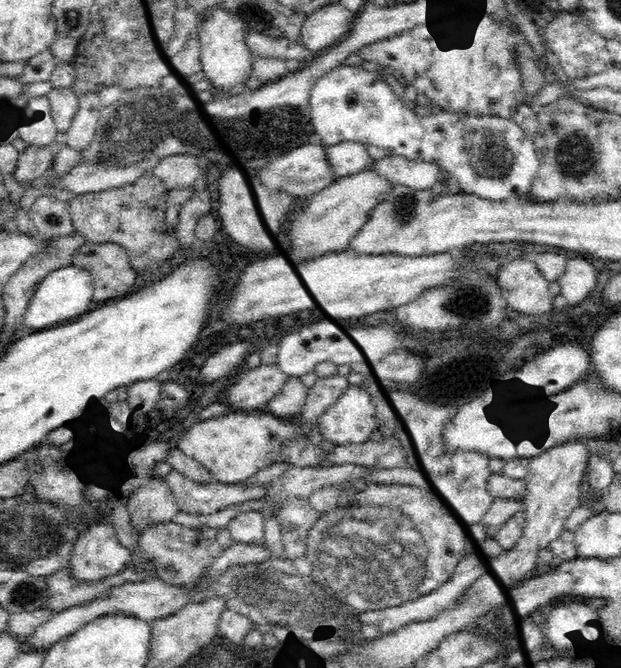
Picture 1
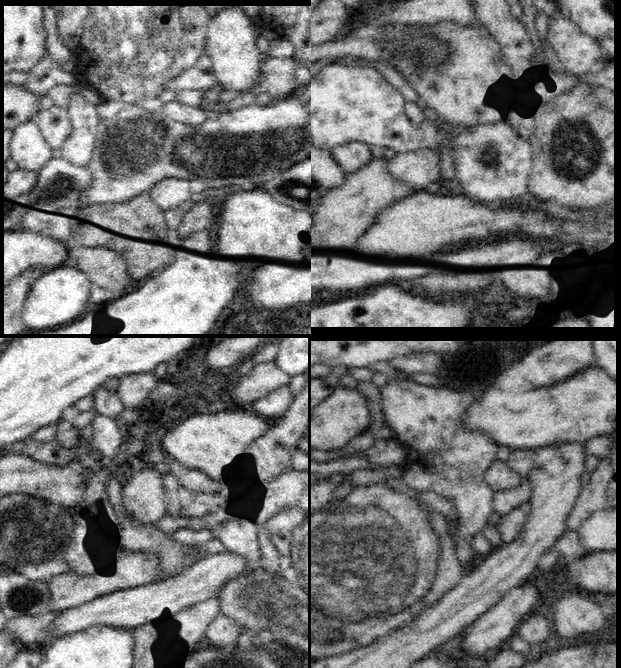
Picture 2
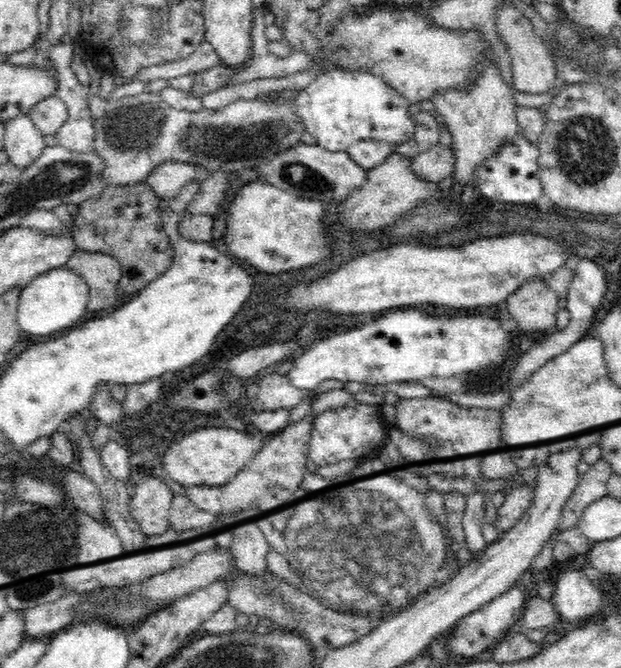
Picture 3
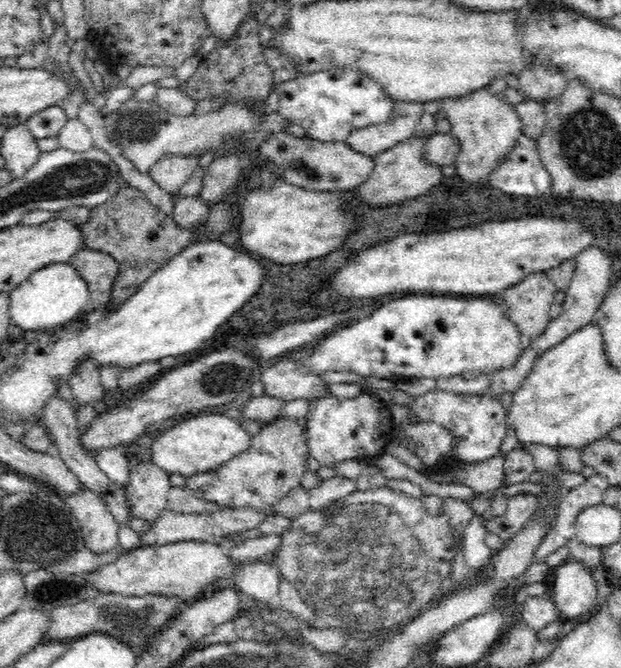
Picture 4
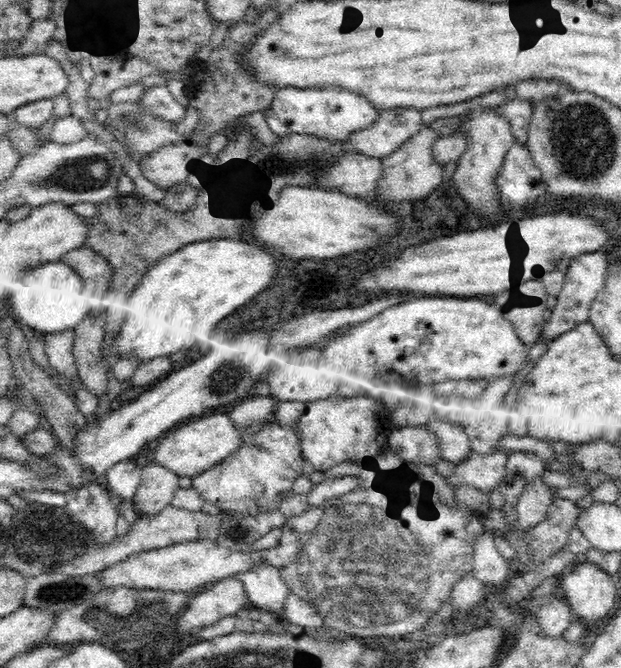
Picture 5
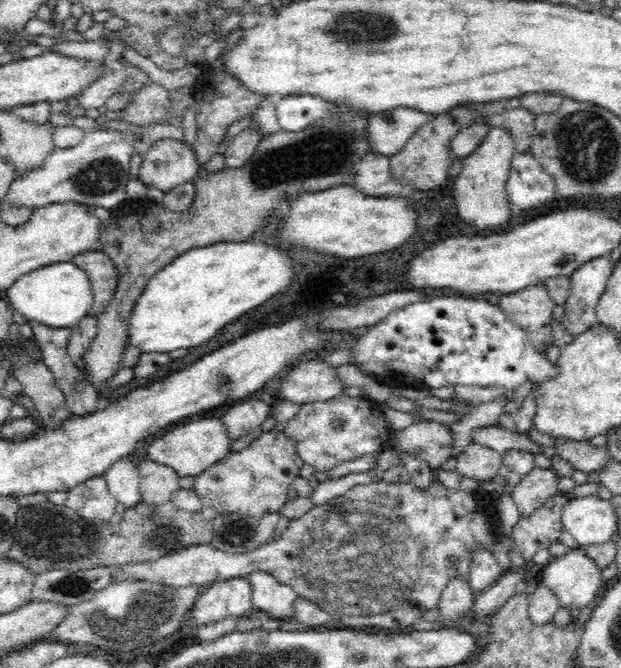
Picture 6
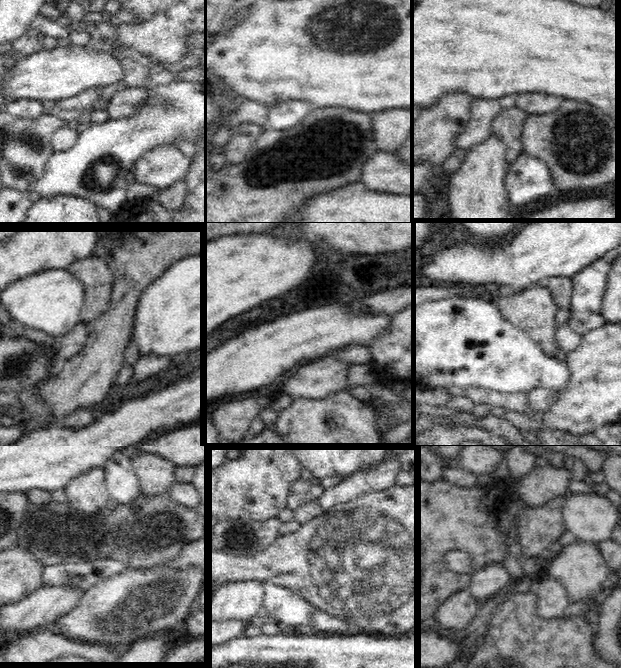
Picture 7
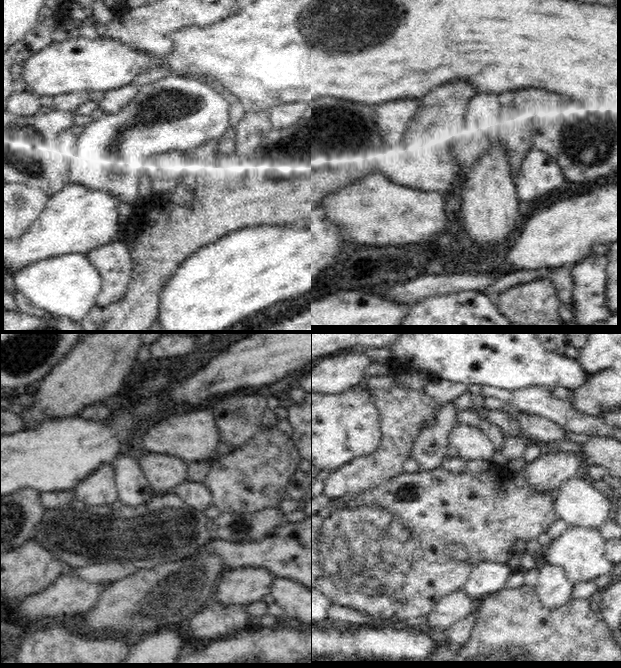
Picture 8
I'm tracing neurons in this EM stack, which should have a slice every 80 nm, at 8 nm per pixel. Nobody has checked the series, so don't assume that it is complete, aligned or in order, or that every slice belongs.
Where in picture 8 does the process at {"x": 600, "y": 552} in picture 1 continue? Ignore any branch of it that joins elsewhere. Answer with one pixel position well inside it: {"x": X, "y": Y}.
{"x": 576, "y": 502}

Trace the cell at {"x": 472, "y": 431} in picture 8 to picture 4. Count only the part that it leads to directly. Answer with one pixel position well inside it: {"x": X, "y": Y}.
{"x": 486, "y": 476}

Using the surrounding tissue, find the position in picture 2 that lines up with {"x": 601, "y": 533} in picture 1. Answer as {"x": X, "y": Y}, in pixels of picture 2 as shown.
{"x": 606, "y": 529}

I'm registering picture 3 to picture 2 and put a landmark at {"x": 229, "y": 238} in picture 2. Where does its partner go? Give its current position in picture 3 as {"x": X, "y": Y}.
{"x": 229, "y": 226}

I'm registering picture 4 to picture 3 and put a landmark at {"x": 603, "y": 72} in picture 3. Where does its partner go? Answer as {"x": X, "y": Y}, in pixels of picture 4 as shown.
{"x": 608, "y": 69}

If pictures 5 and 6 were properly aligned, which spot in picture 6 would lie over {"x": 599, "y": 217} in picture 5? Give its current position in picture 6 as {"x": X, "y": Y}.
{"x": 603, "y": 220}

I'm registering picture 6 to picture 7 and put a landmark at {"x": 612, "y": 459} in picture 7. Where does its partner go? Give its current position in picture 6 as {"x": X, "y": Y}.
{"x": 605, "y": 459}

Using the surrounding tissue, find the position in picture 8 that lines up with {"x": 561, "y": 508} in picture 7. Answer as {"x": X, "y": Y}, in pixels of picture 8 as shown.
{"x": 560, "y": 500}

